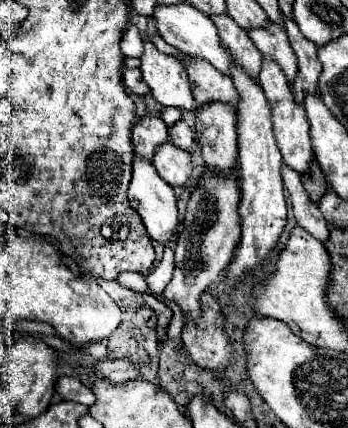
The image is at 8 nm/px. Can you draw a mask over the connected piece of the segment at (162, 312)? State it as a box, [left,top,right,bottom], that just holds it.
[143,295,173,341]

